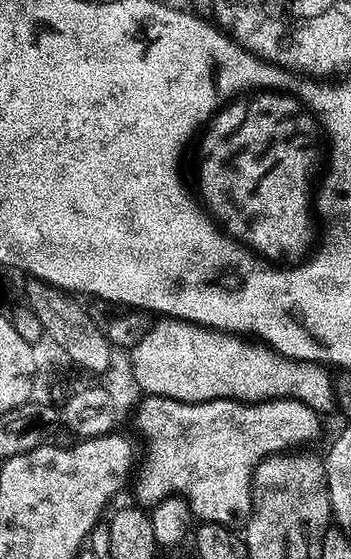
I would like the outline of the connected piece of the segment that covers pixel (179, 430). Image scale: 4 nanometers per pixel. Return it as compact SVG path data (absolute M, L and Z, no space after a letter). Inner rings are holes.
M145 395L143 399L144 401L142 401L141 404L138 405L136 408L136 428L138 431L141 432L142 435L144 435L145 440L148 442L149 446L152 447L152 449L149 450L148 457L146 457L145 460L143 457L142 465L139 467L138 475L135 477L134 480L134 488L136 484L136 496L138 499L141 500L137 501L139 501L141 505L151 506L153 504L157 504L157 502L160 500L165 500L165 498L167 498L168 496L180 495L183 496L188 501L188 505L192 507L193 517L195 517L197 521L203 522L205 524L221 524L222 526L226 526L227 528L231 528L233 530L239 529L241 526L247 524L248 519L250 518L250 514L252 513L252 479L254 478L254 470L256 469L256 467L258 467L259 464L261 464L261 462L264 461L267 456L284 454L287 453L289 450L303 449L300 448L303 446L303 444L310 443L311 440L319 434L320 420L322 420L321 413L316 412L310 406L306 406L305 404L303 404L302 402L298 402L297 400L262 400L259 404L245 404L243 400L207 400L206 402L202 402L201 404L183 404L181 400L171 400L170 398L166 398L165 396Z

